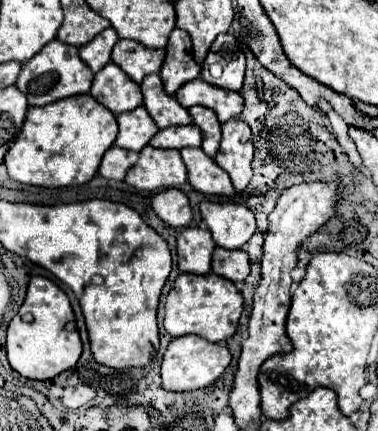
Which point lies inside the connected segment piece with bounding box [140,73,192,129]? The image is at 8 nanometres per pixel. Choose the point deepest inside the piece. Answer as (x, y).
(163, 108)

